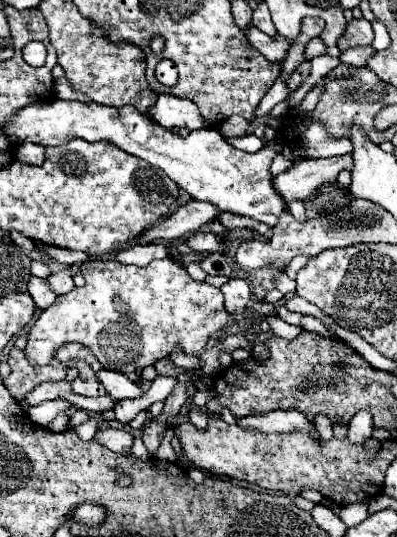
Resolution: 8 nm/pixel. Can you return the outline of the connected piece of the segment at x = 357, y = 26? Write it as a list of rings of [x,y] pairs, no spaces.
[[[361,18],[361,20],[349,20],[347,22],[347,30],[345,34],[339,38],[337,46],[341,50],[347,50],[347,48],[355,48],[355,46],[367,46],[373,42],[373,28],[371,28],[371,22]]]

